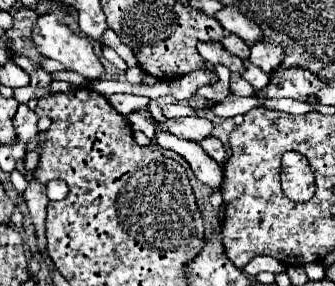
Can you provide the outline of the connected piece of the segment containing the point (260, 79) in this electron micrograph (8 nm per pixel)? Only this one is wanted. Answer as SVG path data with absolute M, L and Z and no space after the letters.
M243 60L245 62L245 72L243 72L243 78L255 88L255 90L261 90L261 88L265 88L267 86L267 82L269 82L269 74L265 74L263 70L259 70L259 68L255 68L255 64L251 64L249 60Z

